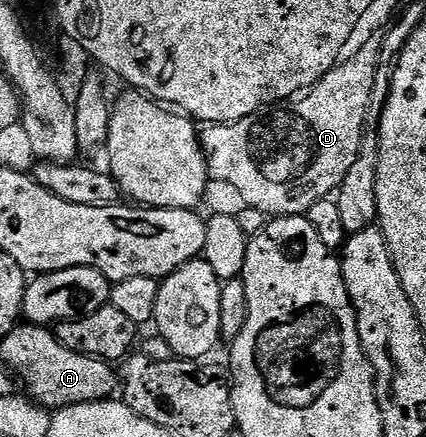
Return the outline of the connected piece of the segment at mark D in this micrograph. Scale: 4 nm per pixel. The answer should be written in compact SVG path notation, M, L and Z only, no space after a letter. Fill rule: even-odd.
M369 44L362 46L362 50L358 50L358 54L354 54L354 58L345 60L343 64L339 64L334 70L330 70L330 74L323 76L315 86L309 88L299 98L293 99L291 102L281 102L275 106L269 106L233 124L214 124L205 127L200 132L200 144L204 147L205 158L208 159L209 177L215 183L217 180L220 184L229 184L244 199L243 203L247 207L253 208L254 210L262 210L270 218L278 216L302 216L307 214L310 206L314 206L314 202L329 199L339 189L342 178L346 178L350 166L354 166L354 158L358 158L360 147L364 141L364 125L368 123L368 108L372 105L370 102L370 94L374 90L376 74L380 67L379 51Z

